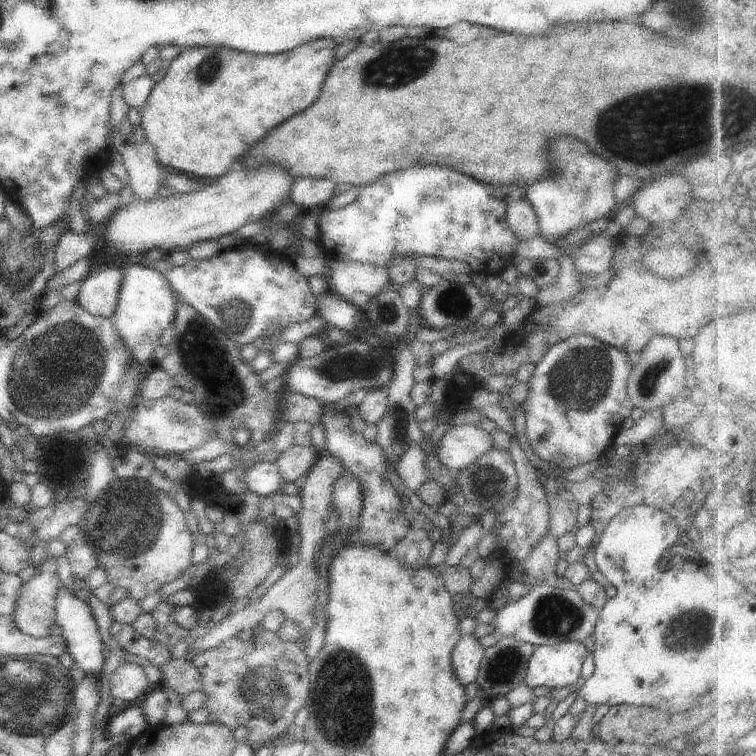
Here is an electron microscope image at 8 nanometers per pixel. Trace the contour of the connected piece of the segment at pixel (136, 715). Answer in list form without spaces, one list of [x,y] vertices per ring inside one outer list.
[[[140,706],[113,710],[107,723],[105,731],[108,733],[108,738],[123,735],[130,741],[136,739],[139,732],[150,726],[148,720],[144,718],[144,712]]]

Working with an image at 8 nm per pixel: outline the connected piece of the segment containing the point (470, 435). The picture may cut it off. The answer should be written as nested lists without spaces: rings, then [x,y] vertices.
[[[463,425],[452,427],[444,434],[442,440],[435,446],[435,454],[442,465],[455,473],[475,464],[478,458],[481,458],[491,449],[493,449],[493,436],[490,433],[486,433],[484,430],[471,425]]]

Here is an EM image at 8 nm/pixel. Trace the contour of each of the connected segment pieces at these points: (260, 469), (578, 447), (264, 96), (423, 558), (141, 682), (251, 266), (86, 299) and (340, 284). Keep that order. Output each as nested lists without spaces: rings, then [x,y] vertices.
[[[258,461],[248,472],[245,483],[250,491],[261,497],[270,497],[279,494],[288,480],[282,475],[276,462]]]
[[[581,333],[555,343],[535,366],[534,374],[530,376],[529,397],[521,406],[526,414],[528,444],[532,445],[536,456],[556,467],[562,466],[564,470],[603,457],[633,409],[627,394],[632,370],[629,354]]]
[[[330,38],[328,40],[318,39],[314,40],[314,42],[310,41],[294,49],[287,50],[286,52],[272,55],[245,53],[239,50],[216,46],[186,48],[184,52],[169,62],[166,75],[160,82],[155,83],[154,88],[150,92],[150,97],[146,100],[146,104],[139,108],[141,118],[140,127],[143,130],[145,140],[155,148],[159,164],[169,171],[198,176],[198,178],[216,179],[224,176],[230,170],[230,166],[236,160],[240,160],[256,142],[260,142],[270,130],[274,130],[276,126],[280,126],[282,122],[286,122],[286,118],[292,118],[294,114],[306,110],[308,106],[312,106],[318,100],[324,80],[326,80],[329,70],[337,61],[334,50],[337,43],[336,40],[330,40]]]
[[[410,529],[409,534],[394,546],[394,554],[402,567],[426,567],[429,564],[433,542],[426,530]]]
[[[126,663],[113,672],[109,687],[115,699],[136,702],[151,692],[153,685],[148,681],[142,666]]]
[[[244,242],[224,248],[209,260],[191,259],[184,266],[172,267],[162,274],[182,302],[240,346],[259,341],[267,329],[285,330],[316,316],[309,278],[302,276],[294,263],[274,247]]]
[[[106,268],[89,274],[82,284],[78,303],[93,316],[112,317],[117,310],[123,270]]]
[[[326,260],[331,268],[331,276],[326,277],[330,292],[349,301],[355,292],[366,293],[370,297],[393,287],[387,266],[376,267],[357,261]]]

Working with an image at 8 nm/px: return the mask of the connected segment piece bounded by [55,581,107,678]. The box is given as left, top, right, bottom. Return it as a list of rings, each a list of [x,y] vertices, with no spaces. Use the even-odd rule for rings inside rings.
[[[61,581],[56,596],[55,622],[62,629],[62,637],[67,641],[67,652],[82,670],[82,674],[92,674],[96,678],[102,676],[107,652],[103,646],[96,618],[91,607],[69,589]]]

